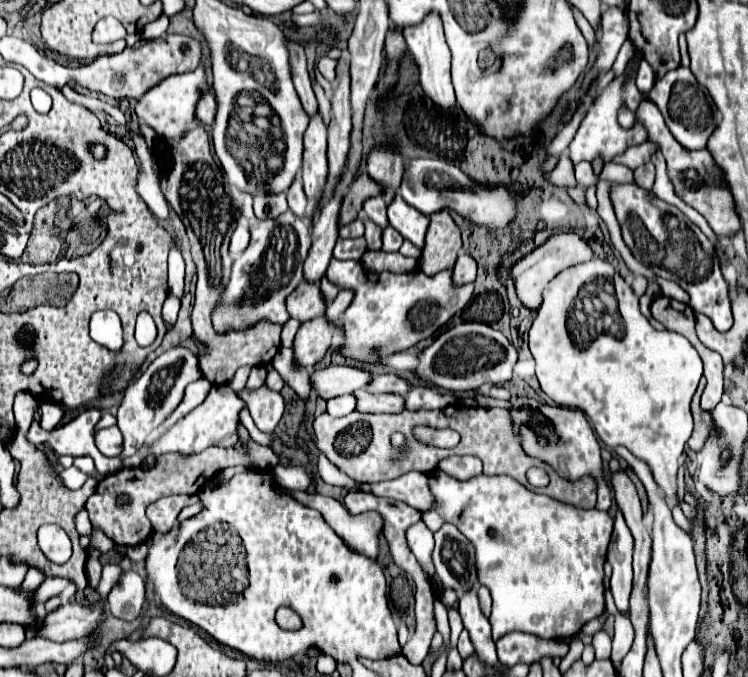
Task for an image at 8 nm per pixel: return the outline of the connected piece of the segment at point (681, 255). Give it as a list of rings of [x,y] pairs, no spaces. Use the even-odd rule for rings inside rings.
[[[614,184],[610,196],[622,226],[624,242],[634,258],[650,268],[658,278],[680,284],[690,296],[690,308],[706,314],[718,332],[728,332],[732,326],[728,282],[720,272],[714,244],[704,236],[704,232],[678,208],[654,198],[648,190],[636,184]]]

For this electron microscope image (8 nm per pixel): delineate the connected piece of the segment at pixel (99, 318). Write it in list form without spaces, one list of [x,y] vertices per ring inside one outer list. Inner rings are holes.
[[[100,310],[94,312],[90,318],[90,336],[94,342],[106,346],[108,350],[122,348],[122,328],[116,324],[116,312]]]

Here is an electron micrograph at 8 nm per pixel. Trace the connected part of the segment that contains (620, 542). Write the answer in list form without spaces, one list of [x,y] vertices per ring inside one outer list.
[[[622,512],[616,514],[614,534],[608,546],[608,562],[612,564],[610,592],[618,612],[628,612],[628,596],[632,590],[632,546],[634,538],[626,528]]]

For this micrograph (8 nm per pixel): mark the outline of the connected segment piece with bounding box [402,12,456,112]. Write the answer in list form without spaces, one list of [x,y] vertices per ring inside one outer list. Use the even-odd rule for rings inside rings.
[[[430,14],[424,18],[422,24],[418,26],[410,26],[404,28],[402,32],[408,50],[412,52],[412,56],[416,58],[416,64],[420,68],[420,84],[424,88],[424,94],[442,110],[454,110],[456,108],[456,96],[454,96],[454,88],[450,82],[450,50],[444,38],[444,30],[442,30],[442,22],[438,14]]]

